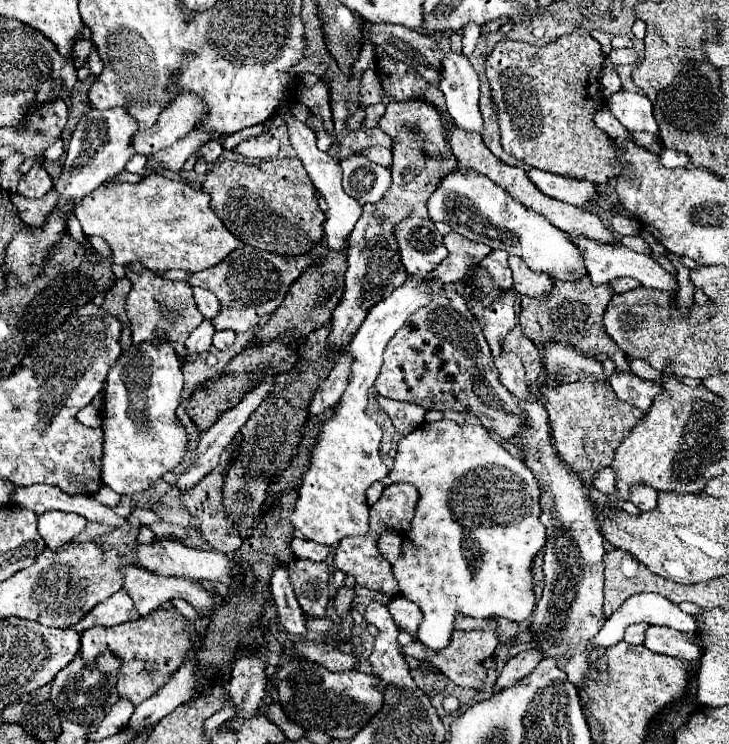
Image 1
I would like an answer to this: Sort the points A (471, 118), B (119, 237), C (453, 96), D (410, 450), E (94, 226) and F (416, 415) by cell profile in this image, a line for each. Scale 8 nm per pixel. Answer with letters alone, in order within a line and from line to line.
A C
B E
D
F

